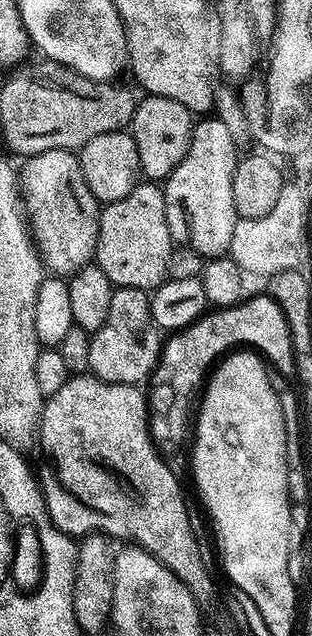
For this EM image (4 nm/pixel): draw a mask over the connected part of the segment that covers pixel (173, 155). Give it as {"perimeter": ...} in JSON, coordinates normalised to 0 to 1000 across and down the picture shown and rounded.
{"perimeter":[[[458,151],[429,167],[429,179],[410,198],[417,217],[436,225],[436,244],[449,247],[449,272],[471,286],[519,288],[561,263],[603,244],[625,179],[564,162],[564,156]]]}

